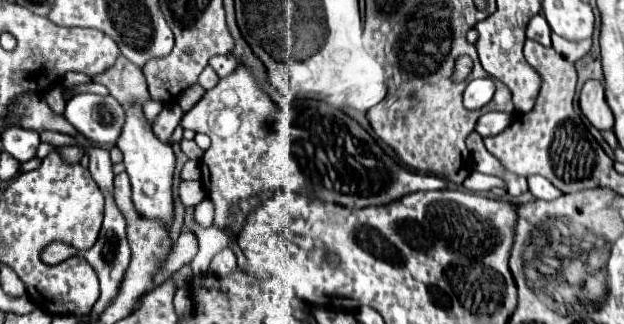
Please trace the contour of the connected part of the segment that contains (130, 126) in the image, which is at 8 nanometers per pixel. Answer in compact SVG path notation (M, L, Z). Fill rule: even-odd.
M138 102L124 106L126 120L124 128L120 134L120 140L116 146L124 154L124 166L132 182L132 200L136 210L144 218L160 218L166 228L172 224L172 174L174 174L174 152L168 144L160 142L154 132L150 122L144 116L144 110Z

